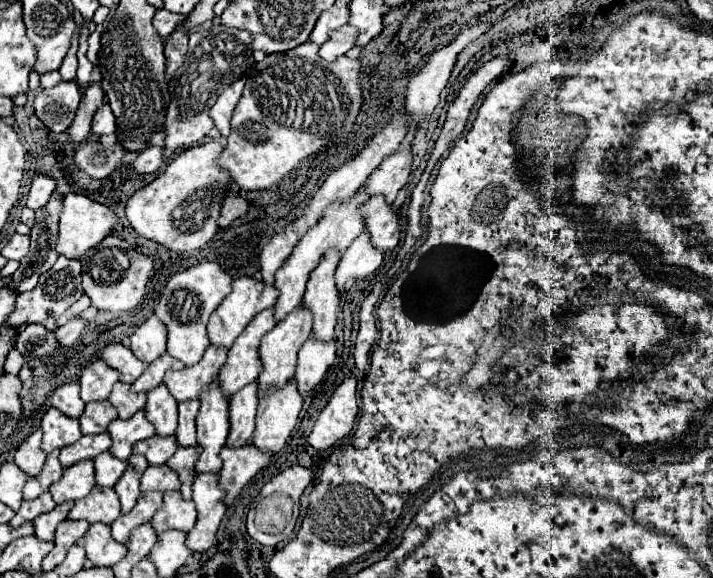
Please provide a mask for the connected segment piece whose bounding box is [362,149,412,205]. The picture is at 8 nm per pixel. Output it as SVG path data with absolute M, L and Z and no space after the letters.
M398 149L396 153L392 153L390 157L386 157L380 167L376 167L366 185L362 187L362 191L366 195L384 195L384 199L388 201L388 205L392 205L392 201L396 199L398 191L406 185L408 175L412 169L412 153L410 149Z

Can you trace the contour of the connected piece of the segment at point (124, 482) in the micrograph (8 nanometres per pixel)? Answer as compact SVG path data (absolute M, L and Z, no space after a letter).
M130 455L128 459L128 469L122 475L122 479L116 483L116 493L120 497L122 503L122 511L120 513L130 513L132 507L138 503L140 497L140 477L148 467L148 461L142 455Z

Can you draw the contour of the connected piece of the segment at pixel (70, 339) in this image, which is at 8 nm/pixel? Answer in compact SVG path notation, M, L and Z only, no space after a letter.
M74 317L74 319L70 319L66 325L62 325L62 327L56 331L56 337L58 337L60 343L74 345L74 343L80 339L80 335L82 335L82 331L84 331L86 325L88 325L86 319Z

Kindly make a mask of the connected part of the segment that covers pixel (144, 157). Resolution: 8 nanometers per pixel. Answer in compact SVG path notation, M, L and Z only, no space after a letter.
M150 145L144 153L140 153L132 161L132 171L134 173L154 173L164 165L164 149L158 145Z

